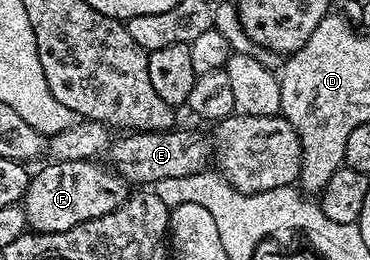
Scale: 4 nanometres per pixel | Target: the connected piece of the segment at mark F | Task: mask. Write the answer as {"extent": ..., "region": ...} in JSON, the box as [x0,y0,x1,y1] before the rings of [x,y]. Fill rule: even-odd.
{"extent":[23,160,131,234],"region":[[[97,160],[50,161],[49,166],[34,173],[23,199],[28,229],[39,234],[67,232],[67,228],[107,216],[107,212],[115,212],[115,208],[122,206],[131,193],[130,187],[112,168],[99,163]]]}

